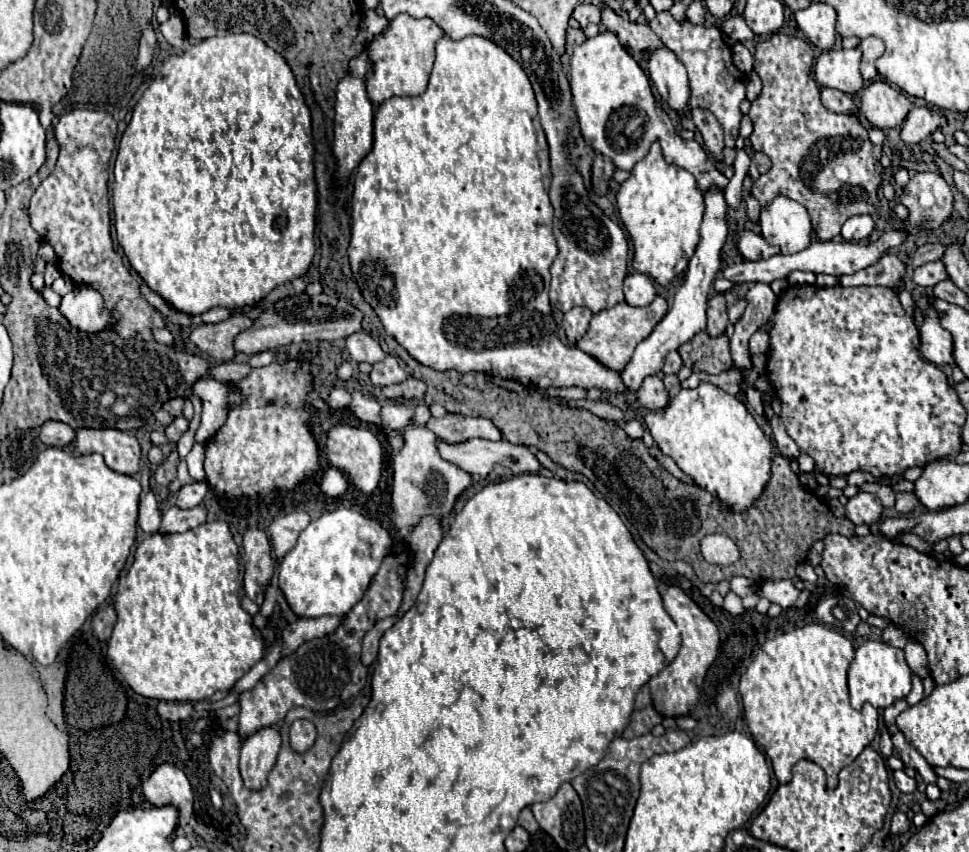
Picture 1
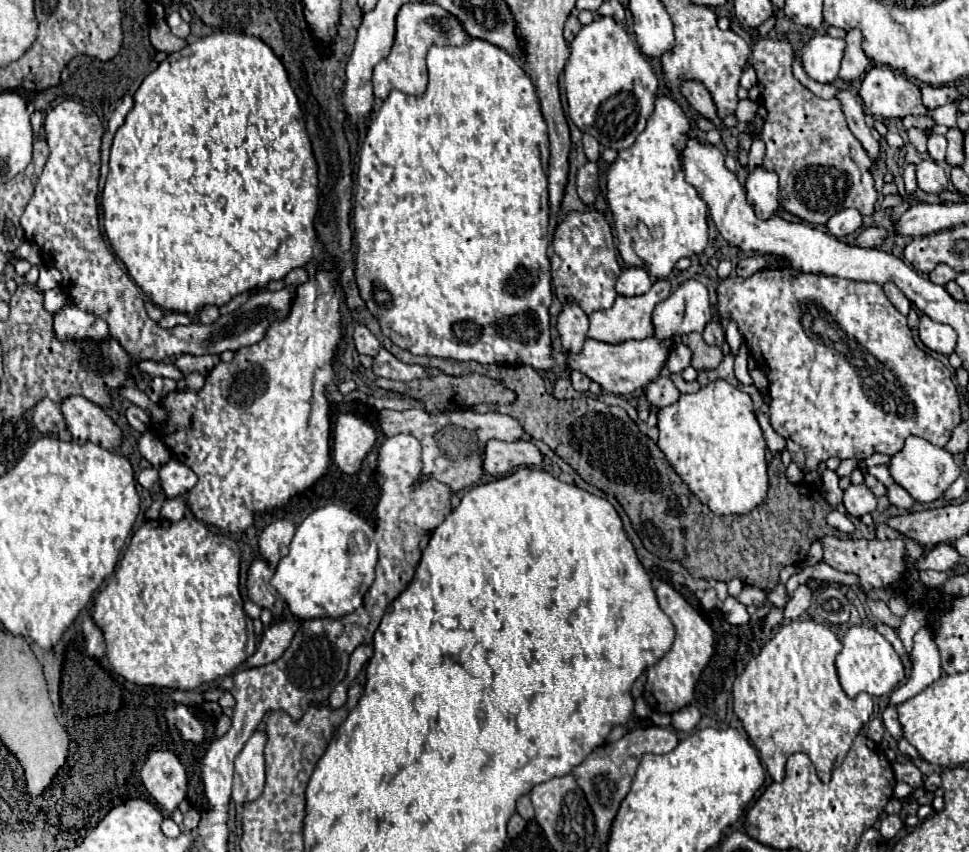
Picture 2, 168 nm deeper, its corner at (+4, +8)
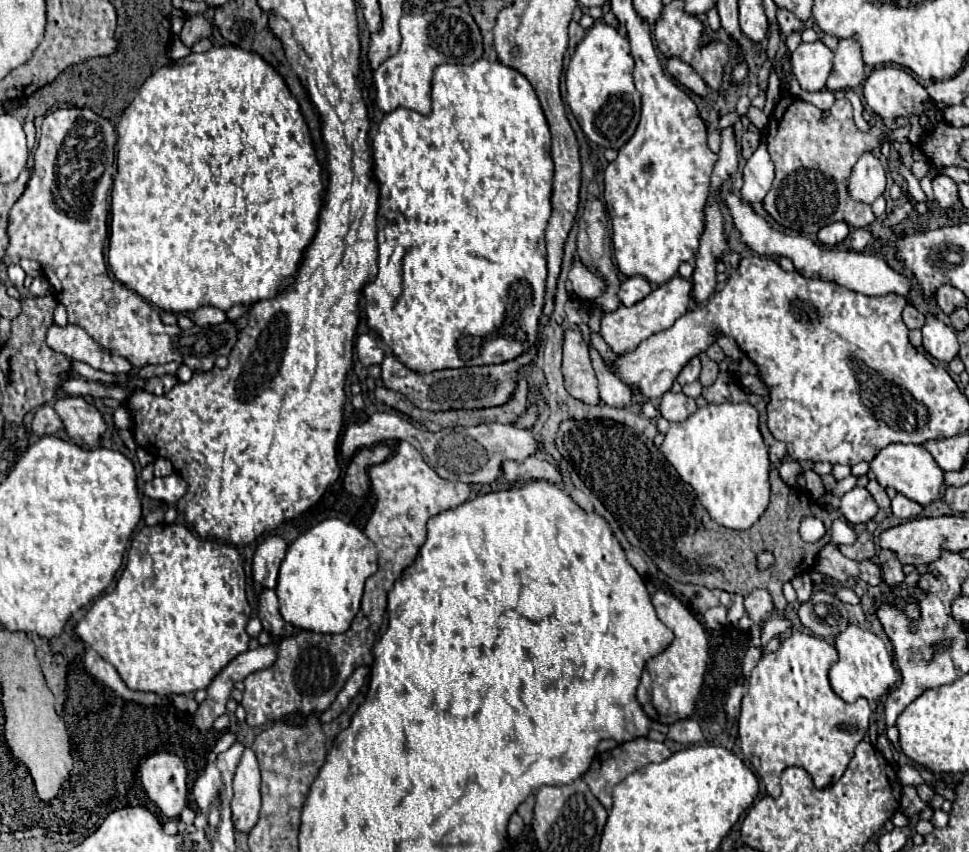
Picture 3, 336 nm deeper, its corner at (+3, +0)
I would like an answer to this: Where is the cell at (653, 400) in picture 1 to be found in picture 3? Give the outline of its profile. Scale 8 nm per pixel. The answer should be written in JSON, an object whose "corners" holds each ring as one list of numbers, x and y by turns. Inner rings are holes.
{"corners":[[665,392,659,404,659,412,665,420,669,422,677,422,681,418,687,418,689,414,693,414,693,410,697,410,697,404,693,398,685,396,685,394,675,394,675,392]]}

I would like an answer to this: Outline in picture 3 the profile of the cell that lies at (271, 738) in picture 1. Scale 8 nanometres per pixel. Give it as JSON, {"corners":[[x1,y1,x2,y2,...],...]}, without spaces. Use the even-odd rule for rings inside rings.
{"corners":[[245,748,239,766,233,778,235,796,231,800,233,822,241,832,249,832,261,810,261,772,257,764,257,754,251,748]]}

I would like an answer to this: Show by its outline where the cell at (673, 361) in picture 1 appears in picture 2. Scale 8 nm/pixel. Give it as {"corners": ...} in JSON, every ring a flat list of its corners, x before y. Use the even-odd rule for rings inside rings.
{"corners":[[682,342,674,346,674,350,670,352,668,356,668,362,666,362,666,368,672,372,672,374,682,374,684,368,688,368,692,362,692,352,688,350,688,346,684,346]]}

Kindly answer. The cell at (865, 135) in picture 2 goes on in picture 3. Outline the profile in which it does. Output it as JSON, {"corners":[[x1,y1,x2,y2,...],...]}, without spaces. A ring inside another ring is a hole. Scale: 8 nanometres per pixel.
{"corners":[[865,152,853,166,853,178,849,180,849,192,855,200,871,204,885,190,885,168,873,152]]}

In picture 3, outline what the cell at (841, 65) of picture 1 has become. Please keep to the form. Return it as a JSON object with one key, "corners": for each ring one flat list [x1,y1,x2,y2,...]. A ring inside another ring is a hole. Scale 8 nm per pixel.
{"corners":[[821,40,813,44,801,42,791,54,791,62,801,88,817,92,825,88,825,82,833,70,833,50,829,50]]}

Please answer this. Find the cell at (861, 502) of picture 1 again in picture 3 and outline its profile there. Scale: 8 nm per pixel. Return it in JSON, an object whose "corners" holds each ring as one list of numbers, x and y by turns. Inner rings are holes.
{"corners":[[855,486,851,492,847,492,841,498,839,510,847,518,849,524,861,524,861,522,873,520,875,514,877,514,877,510,879,510,879,506,875,504,875,500,867,492,867,488]]}

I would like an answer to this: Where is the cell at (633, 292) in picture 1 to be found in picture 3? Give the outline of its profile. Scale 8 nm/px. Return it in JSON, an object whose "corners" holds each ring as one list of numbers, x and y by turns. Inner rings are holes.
{"corners":[[629,276,629,278,625,278,621,282,621,288,619,288,617,296,619,296,623,306,633,306,639,300,643,300,649,292,651,292,651,286,649,286,649,282,645,278,641,278,641,276]]}

